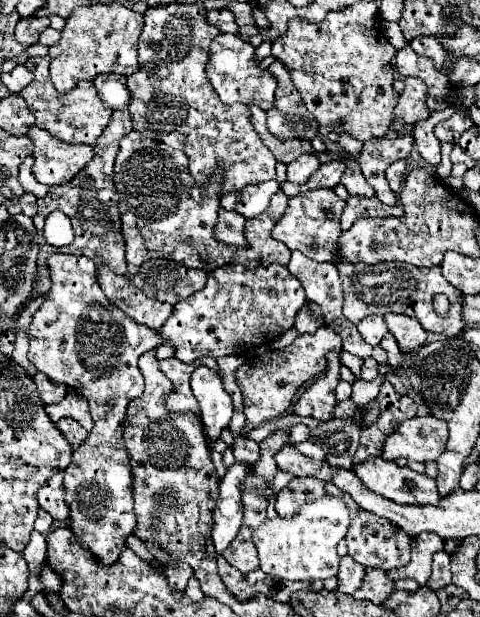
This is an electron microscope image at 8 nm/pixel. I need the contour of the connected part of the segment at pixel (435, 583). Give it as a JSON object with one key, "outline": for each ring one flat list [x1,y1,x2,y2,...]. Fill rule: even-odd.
{"outline":[[445,551,433,553,433,573,427,581,427,587,437,591,451,583,451,571,449,571,449,555]]}

